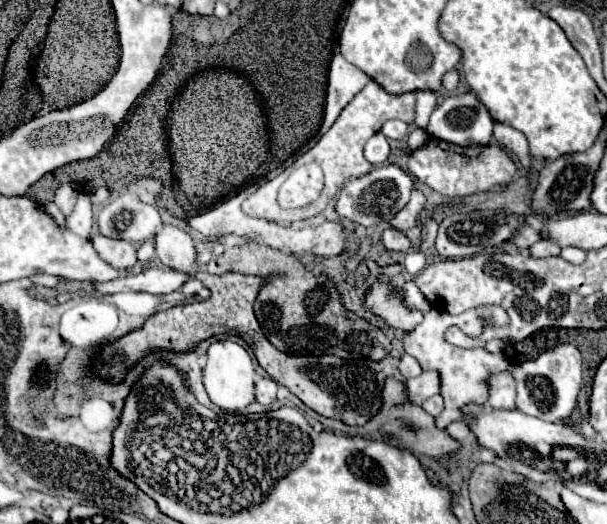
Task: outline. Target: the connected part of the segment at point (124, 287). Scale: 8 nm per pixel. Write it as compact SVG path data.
M144 269L140 273L128 273L114 281L106 281L102 285L96 285L100 293L112 295L120 291L146 291L154 295L166 295L172 291L178 291L188 281L188 273L174 271L174 269Z

